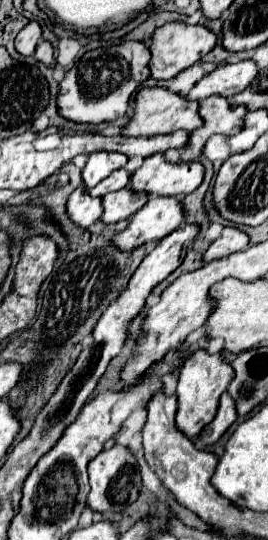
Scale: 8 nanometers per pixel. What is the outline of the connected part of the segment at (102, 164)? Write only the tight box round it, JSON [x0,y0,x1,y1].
[82,151,128,189]

